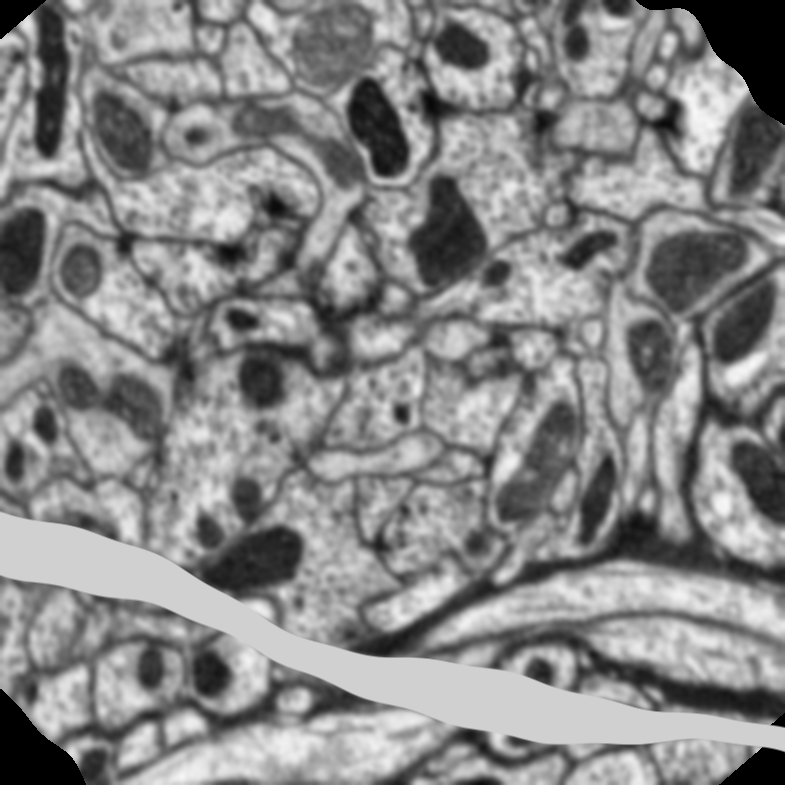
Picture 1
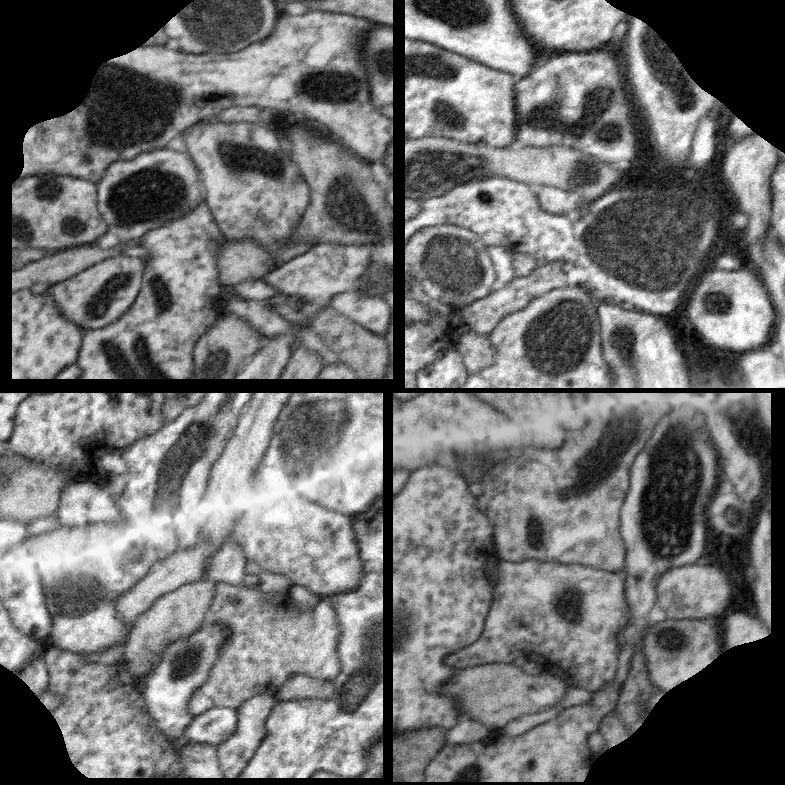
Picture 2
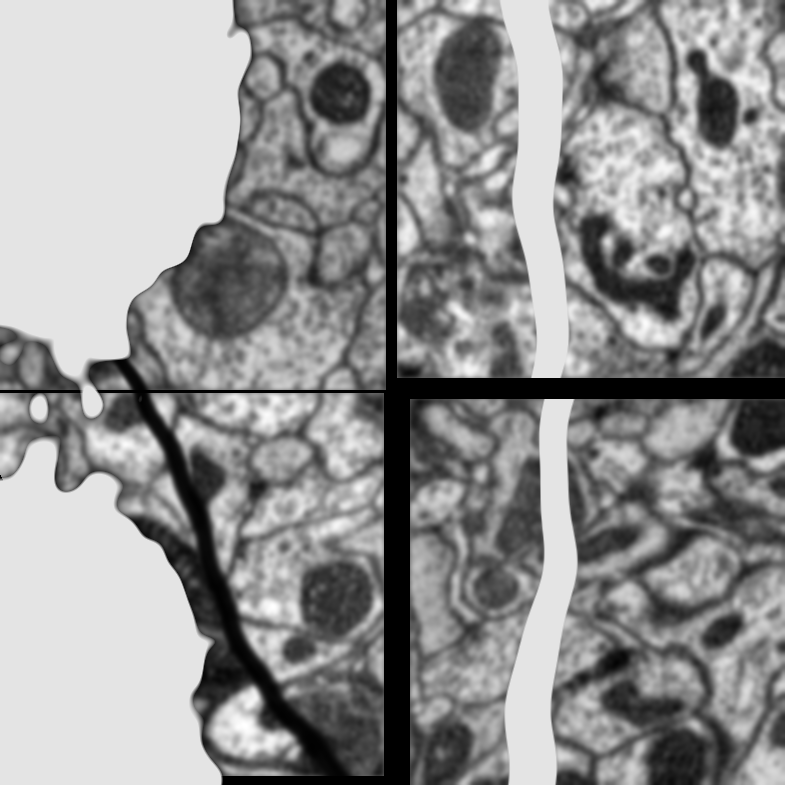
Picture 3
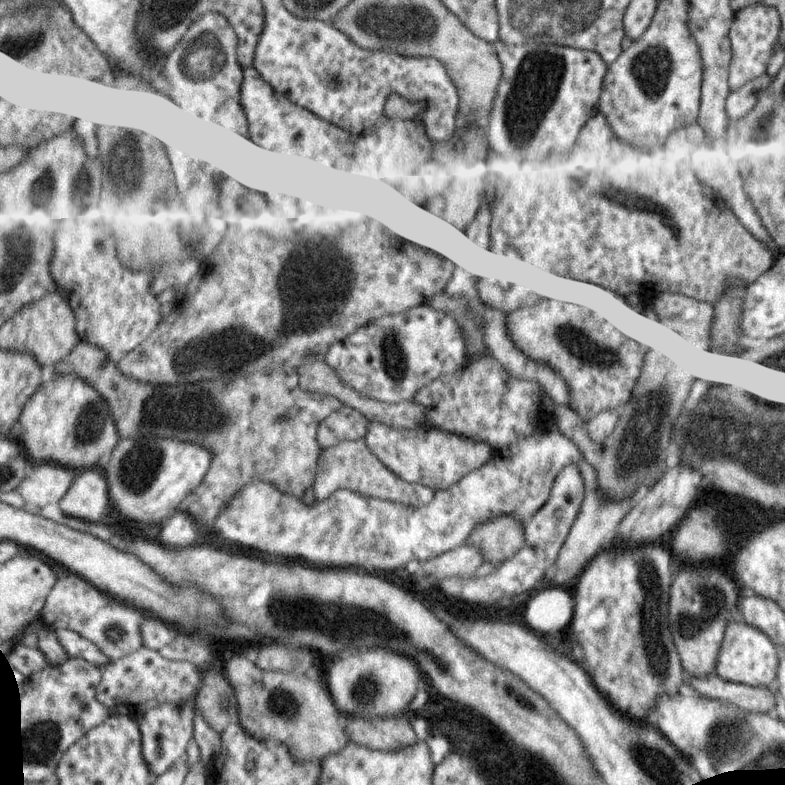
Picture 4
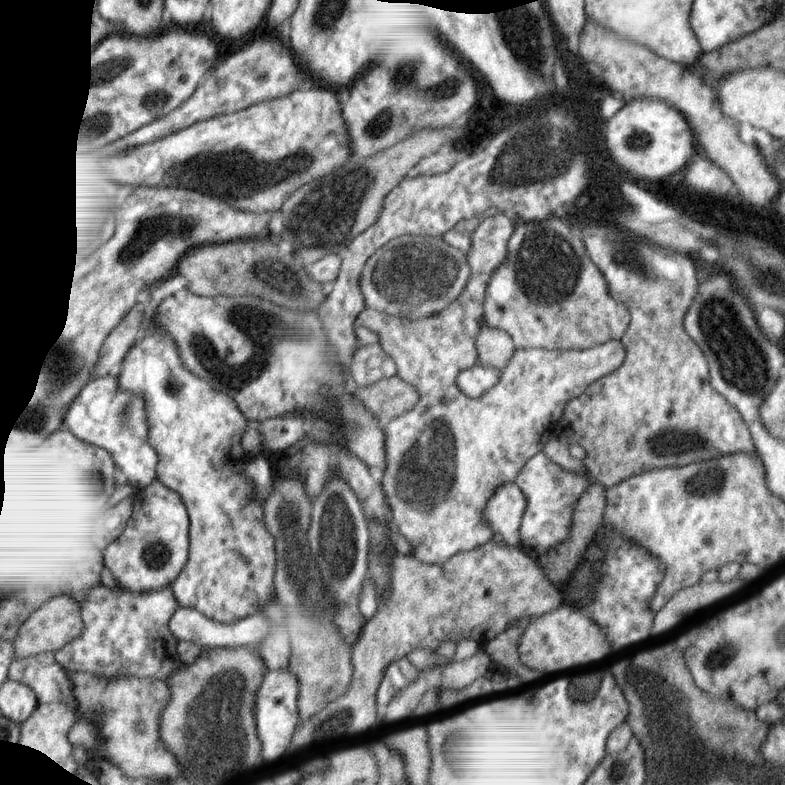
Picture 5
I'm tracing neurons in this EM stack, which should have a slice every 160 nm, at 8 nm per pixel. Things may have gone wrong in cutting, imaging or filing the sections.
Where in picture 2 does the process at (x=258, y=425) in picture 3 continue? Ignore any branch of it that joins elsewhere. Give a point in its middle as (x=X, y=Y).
(x=425, y=552)

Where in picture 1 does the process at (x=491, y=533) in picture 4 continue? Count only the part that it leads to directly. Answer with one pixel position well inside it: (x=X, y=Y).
(x=566, y=492)

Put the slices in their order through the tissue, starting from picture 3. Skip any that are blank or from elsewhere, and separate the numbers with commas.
3, 2, 5, 1, 4

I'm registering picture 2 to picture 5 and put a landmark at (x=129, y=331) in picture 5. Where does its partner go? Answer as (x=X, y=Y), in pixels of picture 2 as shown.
(x=190, y=131)

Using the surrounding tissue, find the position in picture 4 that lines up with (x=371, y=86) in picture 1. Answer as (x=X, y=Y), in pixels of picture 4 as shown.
(x=551, y=69)

